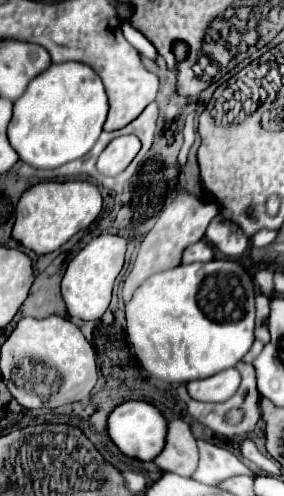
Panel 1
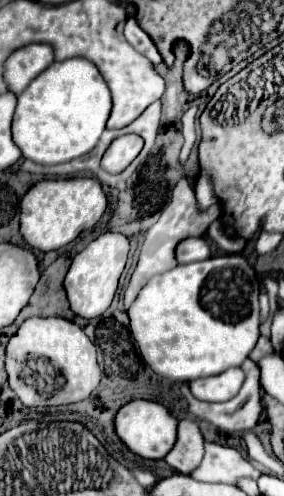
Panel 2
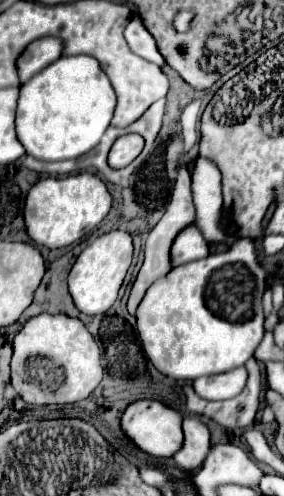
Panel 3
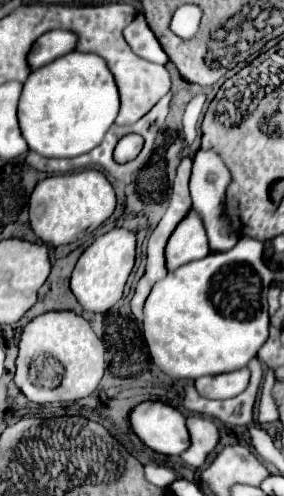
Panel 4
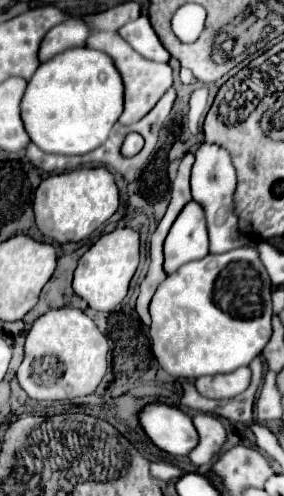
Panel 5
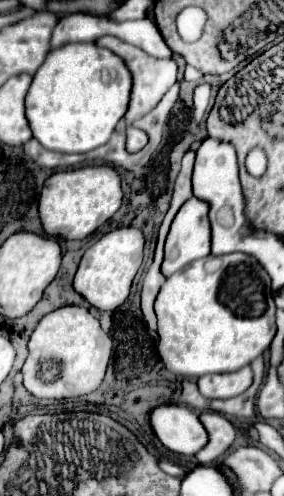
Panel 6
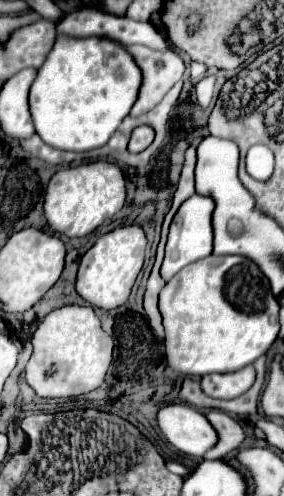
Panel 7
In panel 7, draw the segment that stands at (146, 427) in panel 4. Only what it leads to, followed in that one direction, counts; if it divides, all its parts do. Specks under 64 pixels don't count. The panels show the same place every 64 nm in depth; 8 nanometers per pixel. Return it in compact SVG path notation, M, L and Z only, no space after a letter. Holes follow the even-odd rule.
M168 404L156 420L162 438L188 456L200 458L216 444L216 432L206 416L188 404Z

